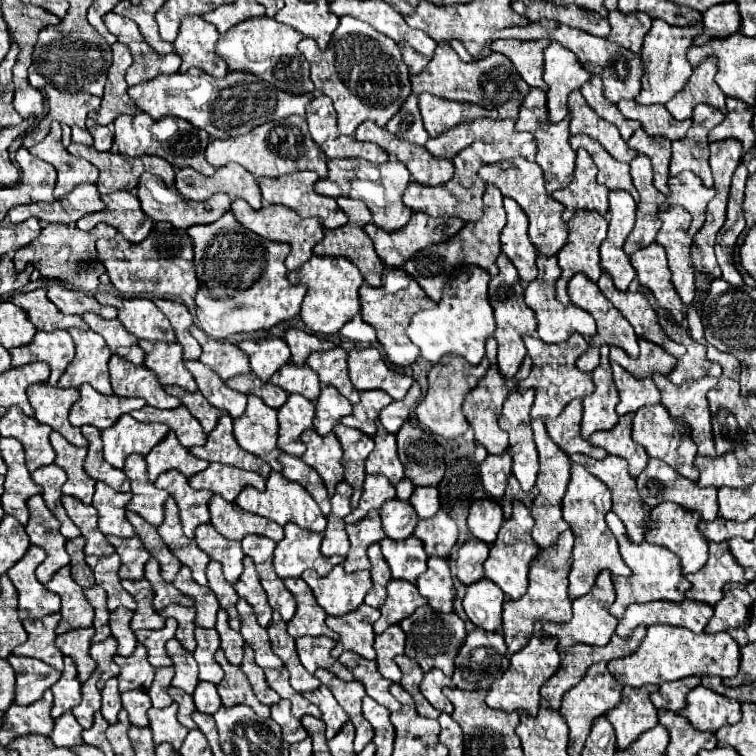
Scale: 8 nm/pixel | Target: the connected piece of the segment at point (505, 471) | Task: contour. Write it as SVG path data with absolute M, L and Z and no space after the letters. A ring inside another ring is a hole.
M508 452L500 456L488 454L488 458L480 464L482 484L492 500L500 500L504 496L504 488L508 484L510 474L512 474L512 458Z

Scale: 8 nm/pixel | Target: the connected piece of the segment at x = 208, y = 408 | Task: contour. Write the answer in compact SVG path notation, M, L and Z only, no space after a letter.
M164 386L164 390L166 390L168 394L172 394L172 396L176 396L176 398L182 400L182 404L184 404L184 406L194 414L194 418L202 424L202 428L204 428L206 434L216 428L218 418L224 414L222 410L214 408L200 392L186 392L186 390L178 388L178 386Z

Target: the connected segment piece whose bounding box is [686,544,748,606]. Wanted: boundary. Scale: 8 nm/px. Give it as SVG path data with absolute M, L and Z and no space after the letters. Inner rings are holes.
M710 544L710 558L702 570L686 576L692 584L686 598L714 606L724 596L724 586L730 582L748 584L744 568L730 554L728 544Z

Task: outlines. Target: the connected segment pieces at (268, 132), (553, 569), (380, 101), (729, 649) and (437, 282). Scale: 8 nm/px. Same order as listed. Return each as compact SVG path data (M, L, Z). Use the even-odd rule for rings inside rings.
M290 116L290 118L278 120L274 124L262 124L262 126L254 128L254 132L248 132L238 138L212 140L204 154L206 154L206 160L210 160L210 164L214 168L236 162L236 164L244 166L254 178L262 178L262 176L278 178L282 174L292 174L298 170L314 170L320 178L326 178L326 174L328 174L326 156L318 148L318 144L314 144L314 140L310 138L306 120L300 116Z
M566 530L558 538L558 544L554 544L554 548L540 550L534 562L530 564L528 592L520 600L504 602L502 632L508 644L508 658L526 646L536 622L564 624L572 618L572 602L568 598L568 572L570 572L570 560L572 560L572 546L574 546L574 536L570 530Z
M342 16L340 18L340 24L338 24L338 28L336 28L326 52L320 52L318 44L314 44L314 40L310 40L310 38L304 38L298 44L298 50L310 62L312 82L314 82L316 90L326 94L328 98L332 98L334 108L338 112L338 128L346 136L352 136L354 130L366 120L372 120L374 124L384 126L402 108L402 104L406 102L406 98L412 92L410 74L408 74L408 68L406 68L406 64L402 60L402 52L400 52L398 44L392 38L388 38L388 36L376 32L374 28L370 28L370 24L354 20L350 16Z
M652 626L640 644L638 652L608 662L610 674L622 686L640 688L644 684L662 684L670 680L682 680L686 676L720 676L732 678L738 672L738 644L728 636L728 632L720 632L714 636L692 634L686 628L678 626Z
M488 184L486 186L486 192L484 192L484 216L476 222L470 222L466 224L454 238L442 242L442 244L434 244L422 252L416 252L416 256L412 260L406 262L404 270L426 290L426 294L438 302L440 300L440 294L446 286L446 280L448 276L458 268L458 266L468 266L468 264L474 264L474 266L480 266L484 270L488 270L492 276L498 274L498 266L496 266L496 258L500 254L500 240L498 240L498 234L500 230L504 228L506 224L506 212L504 212L504 206L502 206L502 194L496 186Z

